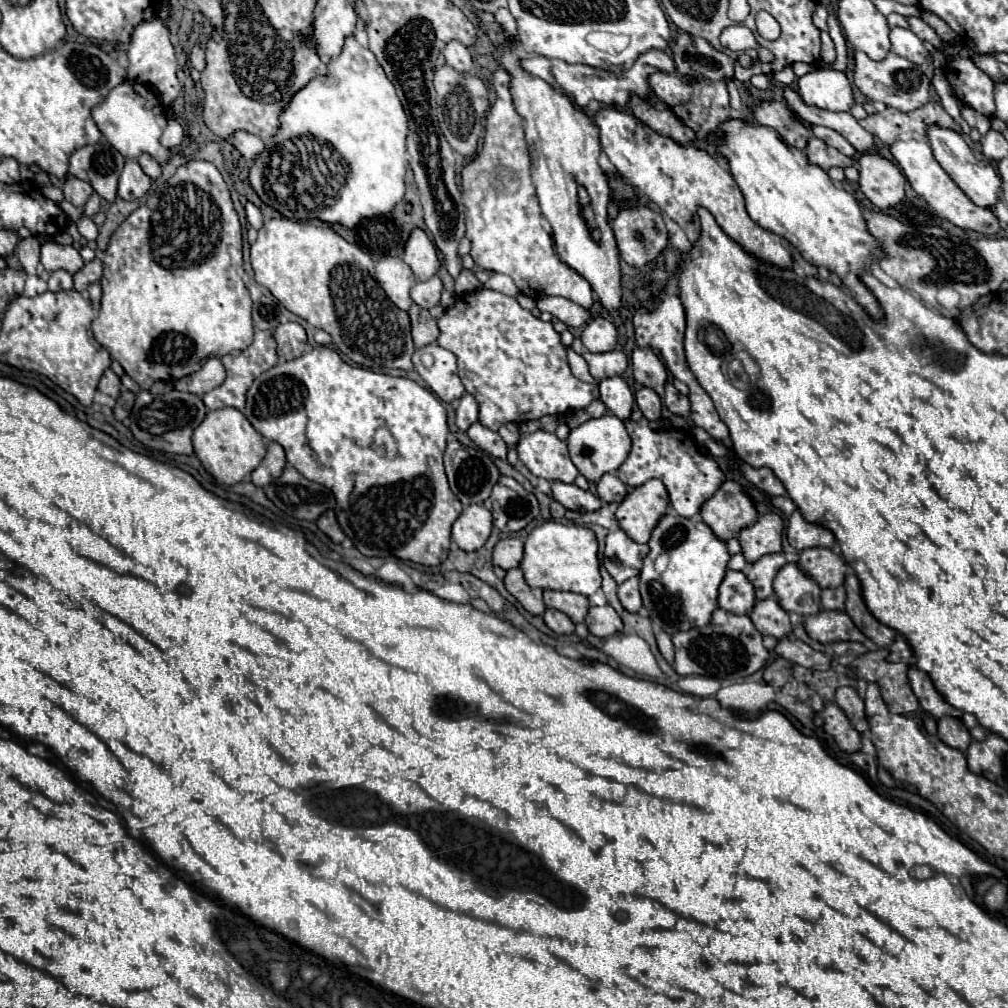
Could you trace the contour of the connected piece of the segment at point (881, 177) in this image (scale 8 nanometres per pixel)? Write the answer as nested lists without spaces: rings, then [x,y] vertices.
[[[863,153],[859,157],[859,189],[879,209],[897,205],[905,195],[905,177],[887,159],[877,153]]]

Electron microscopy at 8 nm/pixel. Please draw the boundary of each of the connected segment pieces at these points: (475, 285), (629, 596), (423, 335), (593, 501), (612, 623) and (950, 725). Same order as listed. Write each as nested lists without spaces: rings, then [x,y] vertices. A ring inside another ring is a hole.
[[[463,269],[461,275],[455,279],[455,293],[457,295],[463,295],[463,293],[469,293],[469,291],[475,291],[475,289],[481,289],[481,281],[473,275],[473,271],[469,269]]]
[[[631,577],[625,583],[619,585],[619,601],[629,613],[637,613],[641,609],[641,597],[639,597],[639,577]]]
[[[411,305],[409,309],[409,317],[411,317],[411,327],[413,327],[413,341],[415,347],[425,347],[437,341],[439,337],[439,327],[435,317],[429,313],[429,309],[423,309],[419,305]]]
[[[553,481],[551,483],[551,489],[553,489],[553,499],[557,499],[563,507],[567,507],[571,511],[579,511],[579,513],[597,511],[603,505],[599,497],[595,497],[589,491],[579,489],[575,483],[569,483],[567,485],[567,483]]]
[[[603,605],[603,607],[589,607],[589,613],[585,617],[585,625],[589,629],[589,633],[605,639],[617,631],[623,629],[621,617],[617,615],[617,611],[611,605]]]
[[[941,717],[937,721],[937,735],[943,743],[947,743],[953,749],[965,751],[971,743],[971,735],[967,731],[967,727],[955,719],[955,717]]]

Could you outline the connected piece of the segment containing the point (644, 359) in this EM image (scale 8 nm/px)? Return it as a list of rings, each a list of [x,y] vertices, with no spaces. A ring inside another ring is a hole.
[[[635,349],[631,355],[631,369],[633,369],[633,377],[639,385],[649,387],[663,397],[667,369],[651,349]]]

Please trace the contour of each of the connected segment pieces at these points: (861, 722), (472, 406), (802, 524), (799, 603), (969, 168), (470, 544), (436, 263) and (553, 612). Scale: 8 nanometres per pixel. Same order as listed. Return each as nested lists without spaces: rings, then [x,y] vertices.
[[[839,687],[835,691],[835,703],[847,713],[849,721],[855,725],[855,729],[859,733],[869,729],[869,723],[867,723],[867,717],[865,717],[863,699],[859,697],[859,693],[853,687]]]
[[[465,393],[461,397],[461,401],[459,401],[455,423],[457,423],[457,427],[461,431],[467,431],[469,425],[477,421],[477,417],[479,417],[479,403],[477,403],[477,399],[471,393]]]
[[[795,509],[793,515],[789,517],[787,541],[797,551],[803,551],[803,549],[809,549],[809,547],[833,547],[835,537],[827,527],[805,521],[801,511]]]
[[[787,563],[773,581],[775,595],[785,611],[797,615],[815,615],[821,611],[821,587],[797,563]]]
[[[933,125],[927,133],[927,139],[931,143],[931,149],[935,153],[935,159],[939,161],[939,165],[943,165],[943,169],[951,175],[951,179],[961,187],[961,191],[979,207],[987,207],[987,209],[995,209],[997,201],[1001,199],[1001,177],[997,175],[997,171],[993,169],[993,165],[989,161],[979,161],[973,151],[969,149],[969,145],[965,143],[965,139],[951,131],[951,129],[943,129],[939,125]]]
[[[469,505],[453,523],[453,541],[463,551],[477,551],[485,545],[493,529],[491,511],[485,505]]]
[[[413,229],[409,241],[405,243],[403,261],[411,267],[413,275],[419,281],[431,279],[433,275],[437,275],[437,271],[441,267],[441,261],[437,257],[435,245],[427,237],[427,233],[421,231],[421,229]]]
[[[547,609],[547,611],[543,613],[543,619],[545,619],[547,627],[553,629],[555,633],[559,633],[559,635],[571,635],[571,633],[575,631],[573,621],[571,621],[565,613],[561,613],[561,611],[557,611],[557,609]]]

